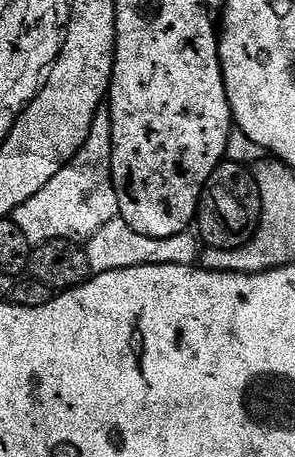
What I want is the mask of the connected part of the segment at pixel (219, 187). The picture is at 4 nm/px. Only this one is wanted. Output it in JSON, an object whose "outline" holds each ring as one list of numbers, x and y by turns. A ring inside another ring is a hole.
{"outline":[[230,160,218,165,217,170,209,177,208,188,201,194,201,207,195,218,196,228,201,228,200,240,211,249,238,249,253,238,260,222,261,196,252,172,246,166,237,165]]}

